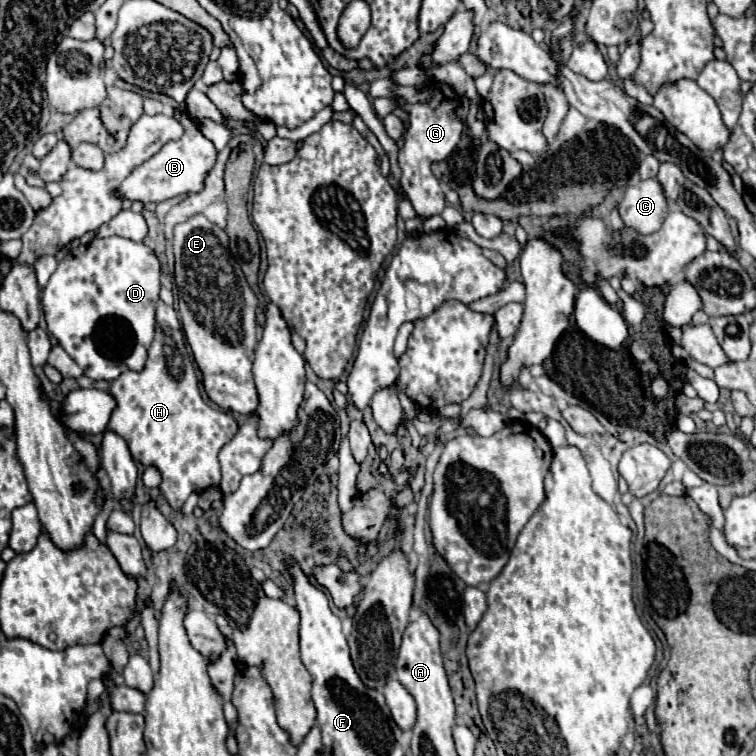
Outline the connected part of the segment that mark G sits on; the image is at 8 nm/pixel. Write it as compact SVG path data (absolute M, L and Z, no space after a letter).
M436 84L434 90L436 90L436 96L432 96L428 102L422 102L422 104L410 104L404 98L398 98L400 106L404 110L408 110L408 114L410 114L408 134L406 134L404 146L398 152L398 162L402 168L400 184L402 184L408 200L412 202L418 218L430 218L434 214L442 214L446 200L444 200L438 178L434 178L434 174L430 170L430 164L434 160L448 158L448 154L456 148L456 144L460 142L464 128L466 128L454 112L460 102L458 94L454 94L452 88L448 88L444 84Z

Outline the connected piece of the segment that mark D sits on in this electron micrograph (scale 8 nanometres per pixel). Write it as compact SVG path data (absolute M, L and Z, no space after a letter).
M122 236L96 238L90 244L70 250L58 264L42 290L42 306L48 330L56 336L62 348L78 362L84 374L92 380L114 380L124 370L142 370L146 350L154 338L154 312L160 292L160 262L154 252L142 242L132 242Z

